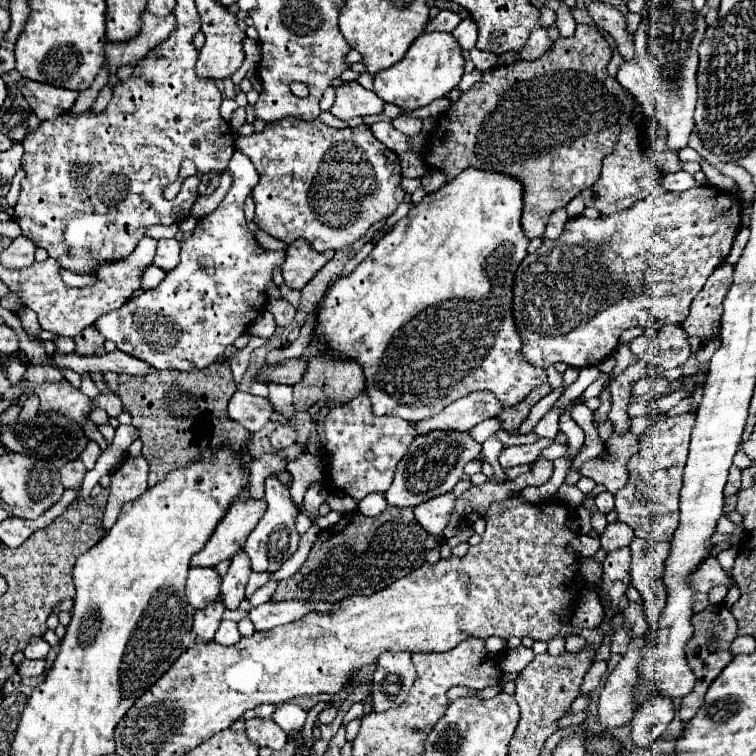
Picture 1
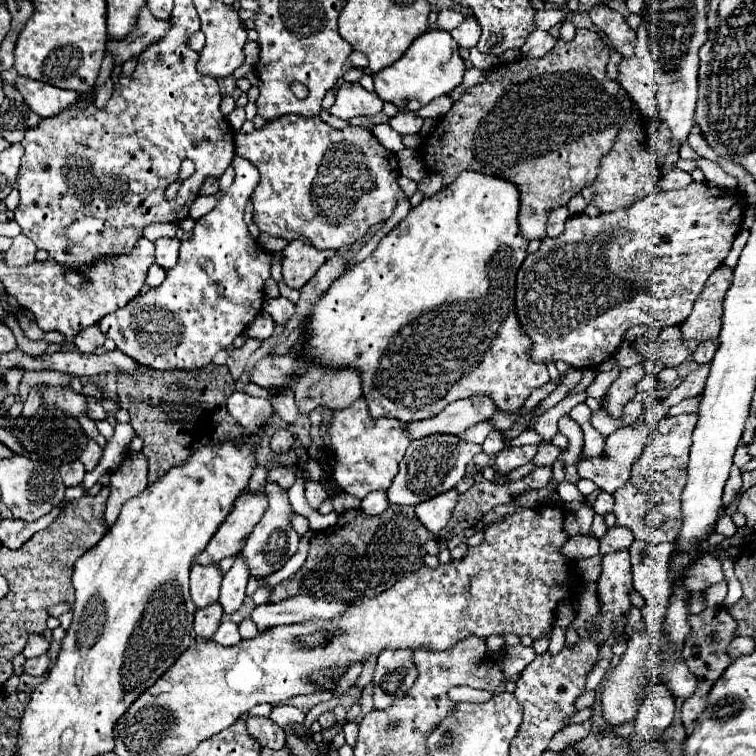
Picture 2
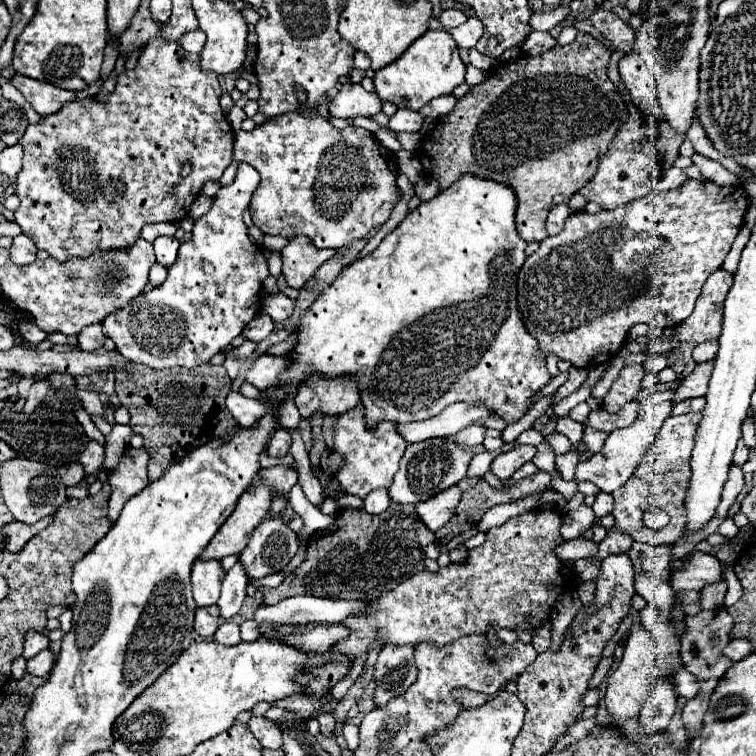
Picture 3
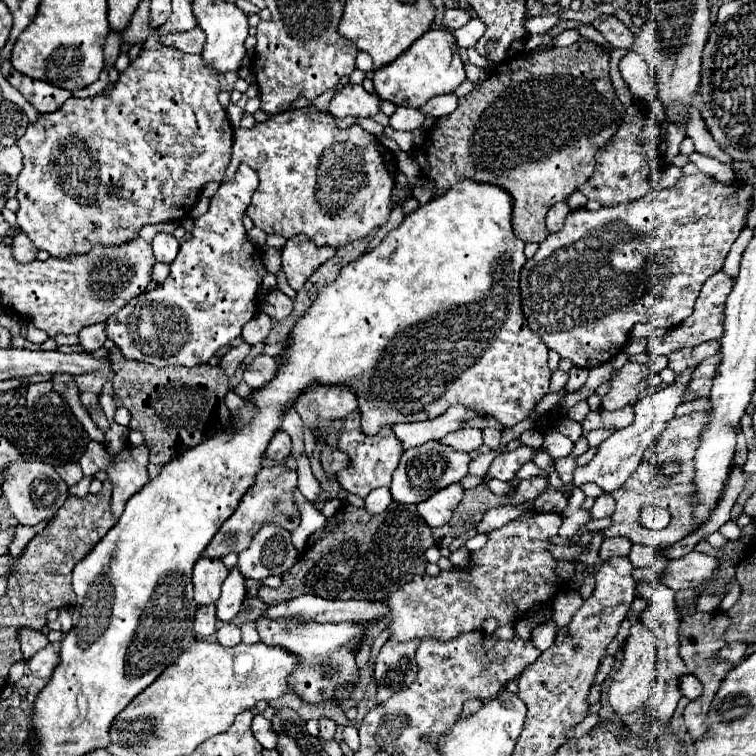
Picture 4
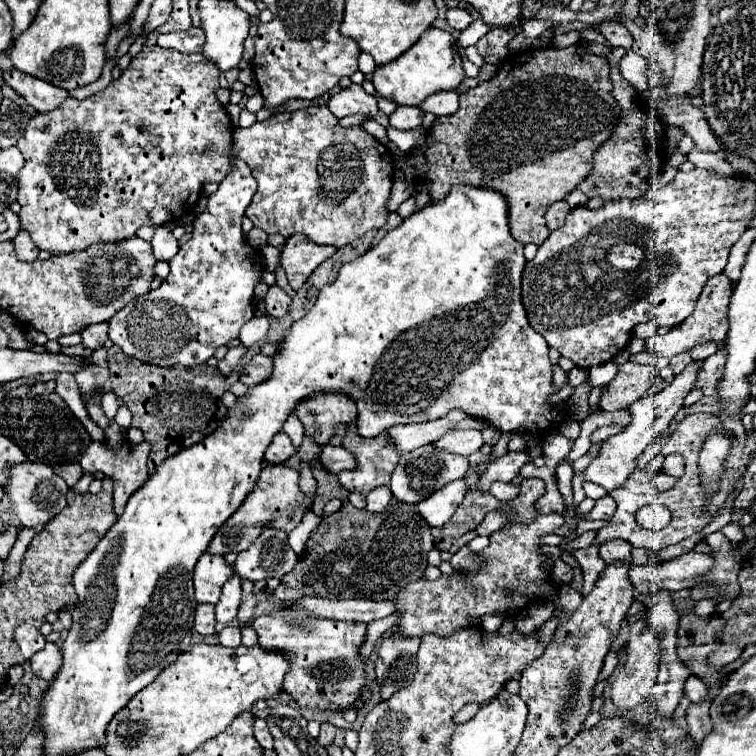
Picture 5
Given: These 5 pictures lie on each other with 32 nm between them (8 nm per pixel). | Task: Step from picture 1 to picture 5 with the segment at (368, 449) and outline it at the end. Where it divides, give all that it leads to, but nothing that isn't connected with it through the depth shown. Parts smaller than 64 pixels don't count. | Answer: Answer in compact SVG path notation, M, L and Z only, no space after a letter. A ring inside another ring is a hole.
M350 424L342 446L358 458L356 470L338 474L338 480L346 490L368 496L376 486L390 484L390 474L392 468L396 468L398 456L392 452L392 444L384 440L384 432L372 440L364 440L356 434L356 426Z

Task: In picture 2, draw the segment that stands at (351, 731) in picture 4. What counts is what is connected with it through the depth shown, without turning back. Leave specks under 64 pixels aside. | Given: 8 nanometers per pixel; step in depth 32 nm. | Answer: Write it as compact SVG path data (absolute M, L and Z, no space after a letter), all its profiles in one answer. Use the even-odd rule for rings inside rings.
M351 721L345 724L342 729L344 732L346 743L354 748L357 742L359 725L356 722Z

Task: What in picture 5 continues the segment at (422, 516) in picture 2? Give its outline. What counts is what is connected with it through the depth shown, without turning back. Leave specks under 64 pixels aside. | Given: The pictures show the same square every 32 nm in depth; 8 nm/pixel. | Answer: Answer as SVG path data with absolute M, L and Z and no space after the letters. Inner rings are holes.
M454 480L454 482L444 484L444 488L436 490L432 496L424 498L416 506L418 506L420 514L424 516L424 520L428 520L430 526L440 526L452 518L454 510L464 500L466 490L468 488L466 488L464 480Z

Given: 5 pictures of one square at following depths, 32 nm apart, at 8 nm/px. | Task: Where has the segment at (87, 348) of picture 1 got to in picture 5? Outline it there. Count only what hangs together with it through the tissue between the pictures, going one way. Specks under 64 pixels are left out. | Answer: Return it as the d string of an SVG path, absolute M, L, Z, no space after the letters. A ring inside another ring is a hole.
M94 324L92 328L84 328L82 344L86 348L100 348L108 340L108 324Z

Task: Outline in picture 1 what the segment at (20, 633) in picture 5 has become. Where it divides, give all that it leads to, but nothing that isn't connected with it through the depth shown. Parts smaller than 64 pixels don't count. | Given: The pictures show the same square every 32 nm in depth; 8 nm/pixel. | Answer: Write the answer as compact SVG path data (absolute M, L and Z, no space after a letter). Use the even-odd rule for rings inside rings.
M32 636L30 642L28 642L28 646L24 648L24 656L26 658L46 658L48 650L50 650L50 644L44 638Z

